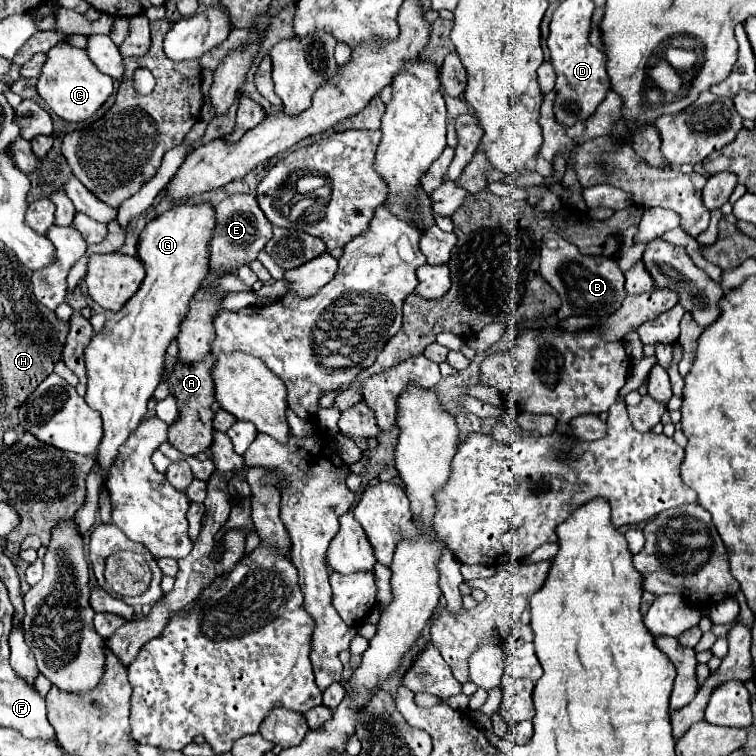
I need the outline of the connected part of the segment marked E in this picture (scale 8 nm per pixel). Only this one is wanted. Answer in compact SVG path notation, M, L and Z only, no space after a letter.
M250 193L226 197L216 207L216 227L210 239L210 273L236 273L240 265L246 265L258 257L264 245L272 237L272 225L268 223L264 211L258 207L256 197Z

